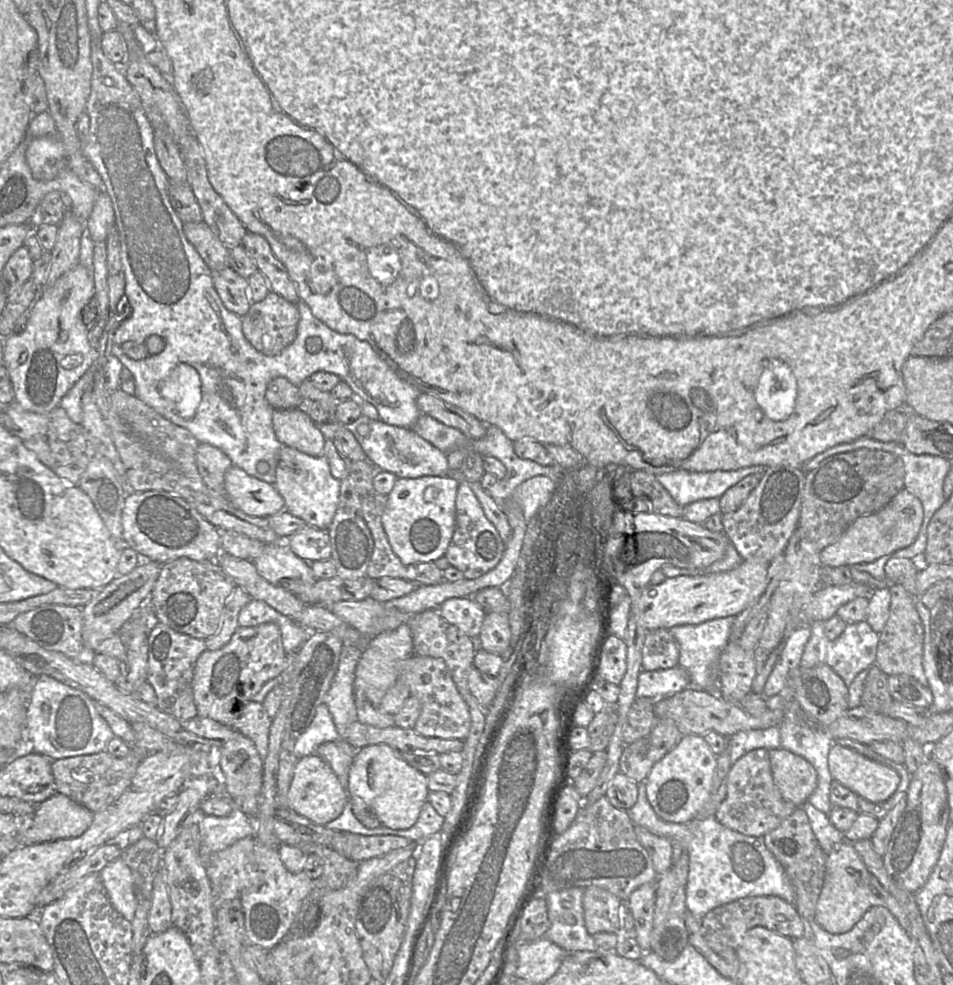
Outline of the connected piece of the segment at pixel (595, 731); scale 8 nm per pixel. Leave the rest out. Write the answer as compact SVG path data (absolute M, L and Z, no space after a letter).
M606 703L587 727L591 752L606 751L618 719L618 704Z

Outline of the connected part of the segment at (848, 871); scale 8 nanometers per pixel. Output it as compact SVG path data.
M844 840L835 844L826 861L825 880L817 902L815 920L827 932L842 934L851 930L864 913L873 906L886 907L909 933L910 922L906 912L867 869L855 850L853 842Z

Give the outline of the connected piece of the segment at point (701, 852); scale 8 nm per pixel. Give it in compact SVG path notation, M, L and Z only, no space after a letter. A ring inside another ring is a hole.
M646 780L638 783L638 798L628 811L635 825L671 841L680 841L689 851L689 873L686 884L686 909L702 920L718 906L751 896L778 896L794 904L796 894L783 866L766 847L763 837L752 837L721 824L714 816L687 823L661 819L647 797Z

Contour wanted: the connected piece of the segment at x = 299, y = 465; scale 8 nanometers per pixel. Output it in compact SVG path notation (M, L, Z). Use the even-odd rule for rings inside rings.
M283 445L276 468L277 491L285 501L285 510L304 520L307 525L327 531L339 505L340 481L331 474L325 455L311 456Z

